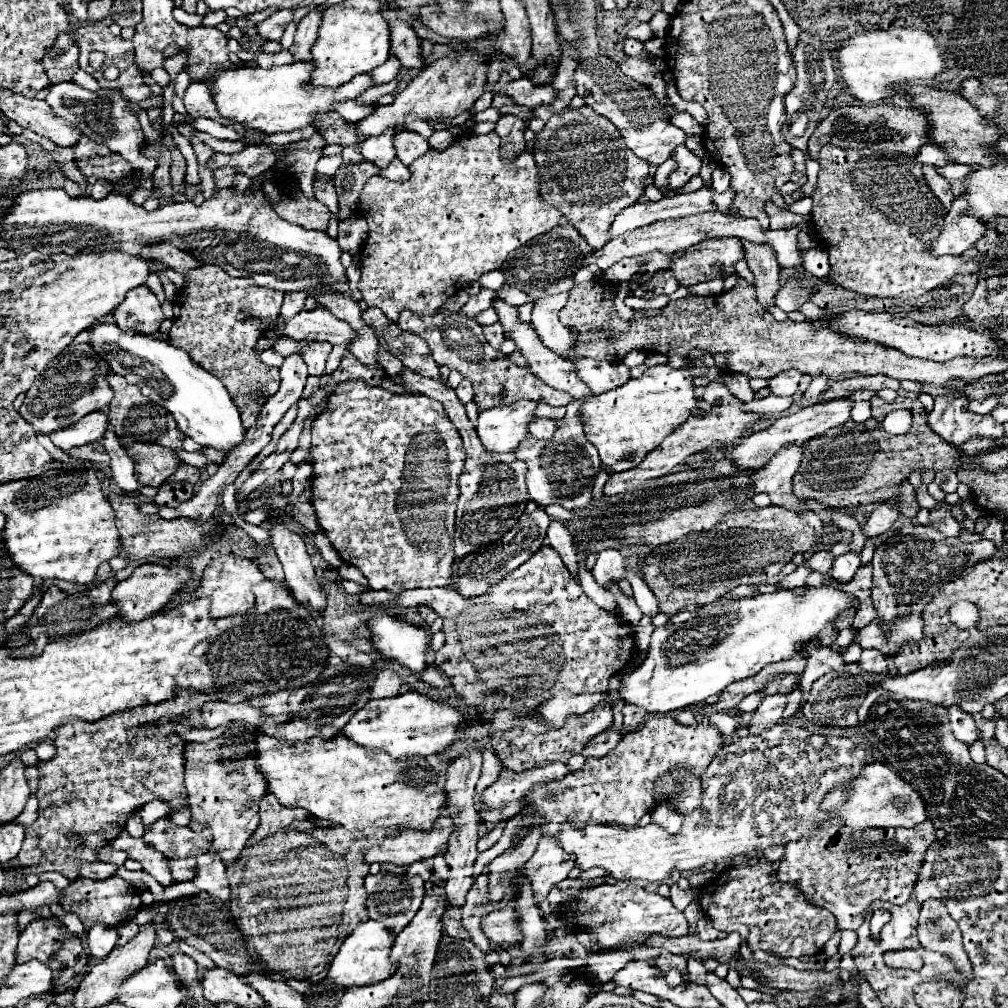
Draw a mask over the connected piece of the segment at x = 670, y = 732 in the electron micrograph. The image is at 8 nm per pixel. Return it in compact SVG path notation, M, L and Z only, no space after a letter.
M648 714L642 728L624 734L608 756L588 758L582 770L570 772L562 780L530 788L522 812L530 812L526 806L534 806L534 812L552 822L556 830L564 822L614 822L620 826L636 826L640 818L654 808L654 782L658 776L674 766L686 766L692 774L702 776L720 748L722 734L712 724L680 726L668 714Z

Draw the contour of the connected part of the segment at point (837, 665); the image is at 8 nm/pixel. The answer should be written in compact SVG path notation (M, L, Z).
M816 642L802 644L802 654L806 656L806 670L804 670L804 676L802 676L802 682L800 682L800 690L802 690L800 708L808 700L812 684L828 672L848 672L852 676L860 676L866 682L872 682L872 678L874 678L872 674L864 674L858 664L844 664L842 656L838 652L826 648L826 646L820 646Z

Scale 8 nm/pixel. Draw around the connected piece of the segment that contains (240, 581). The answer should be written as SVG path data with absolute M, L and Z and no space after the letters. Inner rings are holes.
M232 554L220 556L206 566L202 580L194 588L194 596L196 598L208 596L212 600L210 618L224 618L224 616L240 614L240 612L248 612L254 606L252 586L258 584L260 580L262 580L262 570L256 566L254 560L248 560L248 558L242 558L242 556L232 556Z

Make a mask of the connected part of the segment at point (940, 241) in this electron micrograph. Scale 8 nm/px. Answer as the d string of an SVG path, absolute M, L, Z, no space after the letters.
M958 196L950 208L950 212L944 218L944 228L940 236L932 242L932 252L934 256L960 256L964 250L972 248L980 236L984 236L986 226L966 214L968 202L964 196Z

